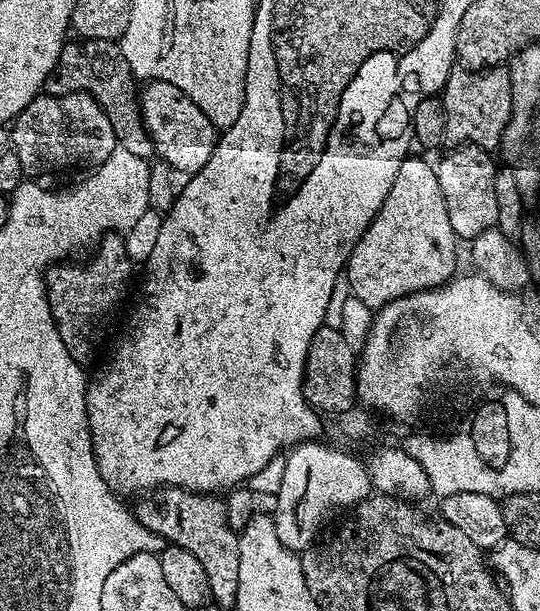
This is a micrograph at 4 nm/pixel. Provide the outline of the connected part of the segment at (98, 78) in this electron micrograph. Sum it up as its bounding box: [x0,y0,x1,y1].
[44,39,154,162]

